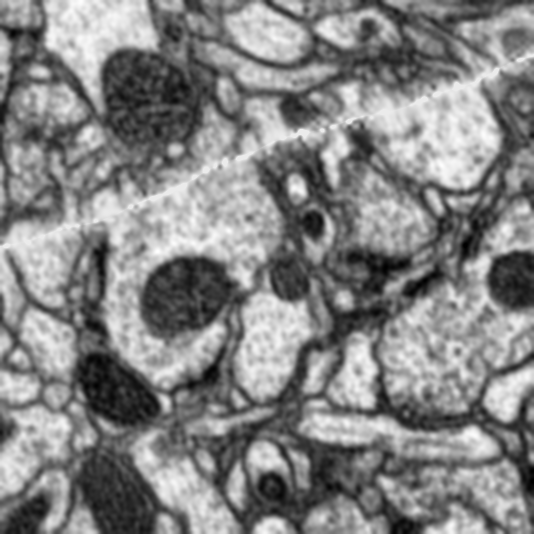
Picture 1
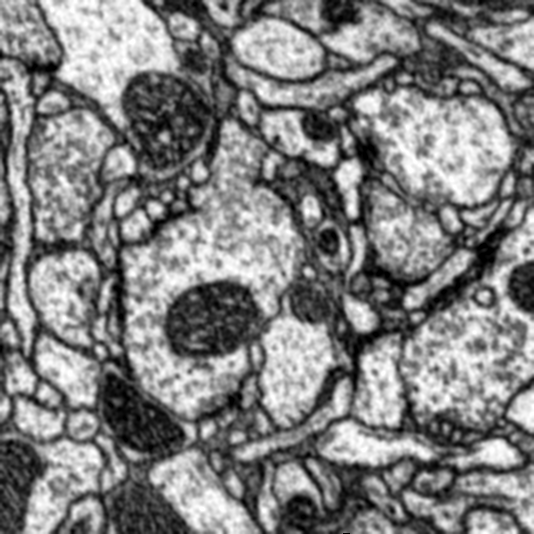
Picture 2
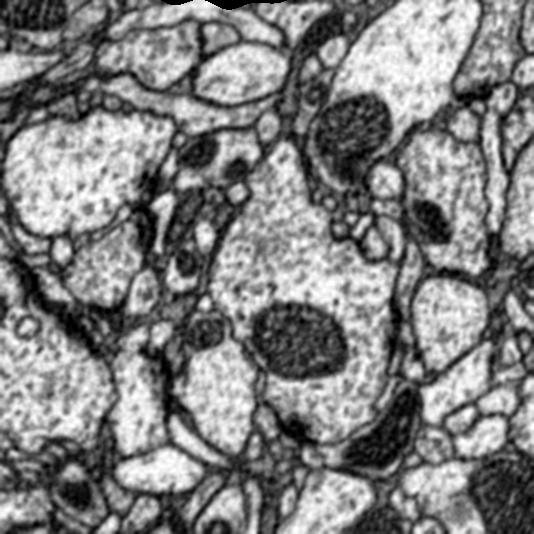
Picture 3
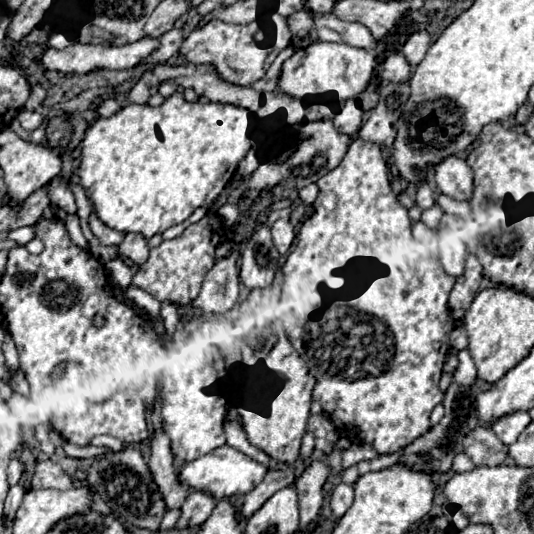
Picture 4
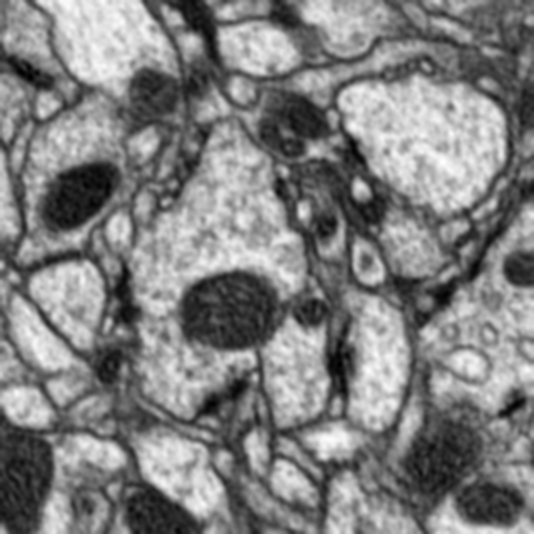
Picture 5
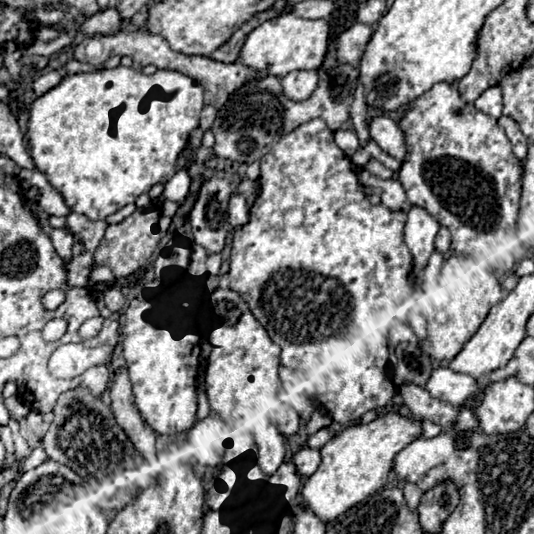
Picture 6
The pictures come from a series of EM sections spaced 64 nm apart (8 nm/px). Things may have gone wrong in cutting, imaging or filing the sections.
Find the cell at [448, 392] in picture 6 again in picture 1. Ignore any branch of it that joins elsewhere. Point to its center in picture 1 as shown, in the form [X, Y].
[17, 360]

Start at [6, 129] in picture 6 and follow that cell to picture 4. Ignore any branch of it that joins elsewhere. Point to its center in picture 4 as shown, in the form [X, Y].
[27, 165]

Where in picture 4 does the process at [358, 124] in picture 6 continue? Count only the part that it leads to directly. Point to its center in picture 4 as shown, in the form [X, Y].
[424, 199]

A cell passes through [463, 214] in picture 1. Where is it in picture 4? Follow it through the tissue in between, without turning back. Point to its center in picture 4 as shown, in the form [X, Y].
[100, 230]

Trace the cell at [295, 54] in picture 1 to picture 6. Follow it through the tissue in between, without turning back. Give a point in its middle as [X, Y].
[288, 43]

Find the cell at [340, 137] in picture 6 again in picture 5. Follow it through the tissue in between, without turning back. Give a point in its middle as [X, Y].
[192, 149]

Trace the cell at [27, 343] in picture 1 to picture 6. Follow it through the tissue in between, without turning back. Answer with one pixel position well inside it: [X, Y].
[496, 341]

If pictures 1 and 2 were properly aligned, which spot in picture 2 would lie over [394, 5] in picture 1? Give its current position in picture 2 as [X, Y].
[412, 16]

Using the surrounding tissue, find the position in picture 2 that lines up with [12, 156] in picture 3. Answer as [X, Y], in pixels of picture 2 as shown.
[501, 127]

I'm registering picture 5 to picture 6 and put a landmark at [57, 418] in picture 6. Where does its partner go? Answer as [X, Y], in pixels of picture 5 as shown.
[482, 421]

